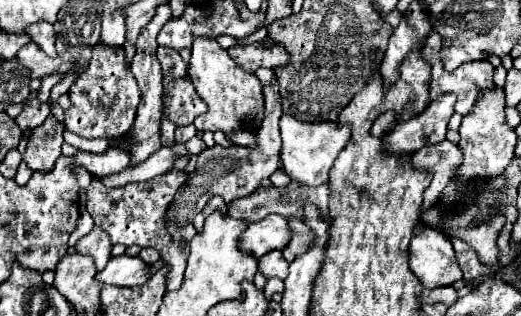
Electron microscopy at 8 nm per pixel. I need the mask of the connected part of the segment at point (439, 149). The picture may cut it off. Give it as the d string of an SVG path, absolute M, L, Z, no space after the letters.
M444 140L434 146L424 146L414 152L412 164L416 164L416 168L428 168L434 172L432 184L424 192L424 210L428 210L434 204L444 186L452 180L456 168L460 166L460 160L462 152L458 144L452 144L450 140Z

